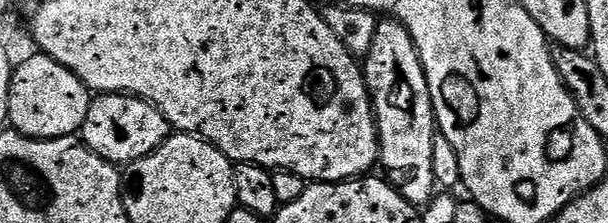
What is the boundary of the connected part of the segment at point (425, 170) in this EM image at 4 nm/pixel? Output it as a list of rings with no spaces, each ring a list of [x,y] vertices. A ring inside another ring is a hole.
[[[384,18],[377,23],[368,55],[362,60],[362,71],[376,113],[376,128],[380,131],[379,163],[408,176],[402,183],[402,191],[409,202],[427,205],[437,191],[436,172],[432,169],[432,159],[436,156],[432,143],[438,140],[436,112],[432,109],[424,63],[405,24],[395,18]]]

